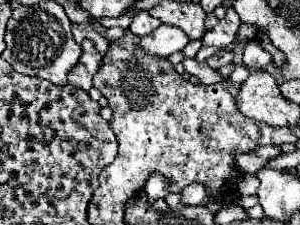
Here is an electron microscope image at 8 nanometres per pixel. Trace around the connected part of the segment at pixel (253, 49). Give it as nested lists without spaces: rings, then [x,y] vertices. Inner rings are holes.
[[[250,40],[244,48],[244,66],[246,68],[268,68],[268,64],[272,64],[272,56],[260,46],[258,40]]]

